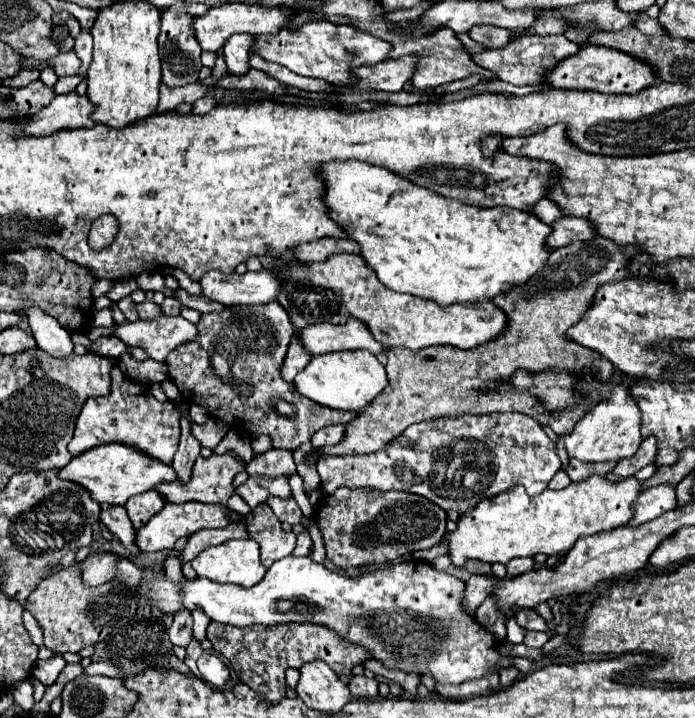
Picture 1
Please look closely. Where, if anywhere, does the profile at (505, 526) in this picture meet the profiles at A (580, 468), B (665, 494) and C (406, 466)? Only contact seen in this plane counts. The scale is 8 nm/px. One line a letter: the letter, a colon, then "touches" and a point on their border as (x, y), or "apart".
A: touches (589, 477)
B: touches (634, 506)
C: touches (506, 491)

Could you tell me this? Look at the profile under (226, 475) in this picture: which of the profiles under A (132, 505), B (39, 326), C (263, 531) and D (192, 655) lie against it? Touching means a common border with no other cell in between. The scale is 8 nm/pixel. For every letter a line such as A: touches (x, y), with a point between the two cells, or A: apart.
A: touches (162, 494)
B: apart
C: apart
D: apart

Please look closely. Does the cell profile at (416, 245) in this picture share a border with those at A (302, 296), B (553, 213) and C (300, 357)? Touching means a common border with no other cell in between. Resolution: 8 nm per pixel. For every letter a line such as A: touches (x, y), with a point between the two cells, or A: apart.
A: touches (416, 295)
B: touches (541, 219)
C: apart

